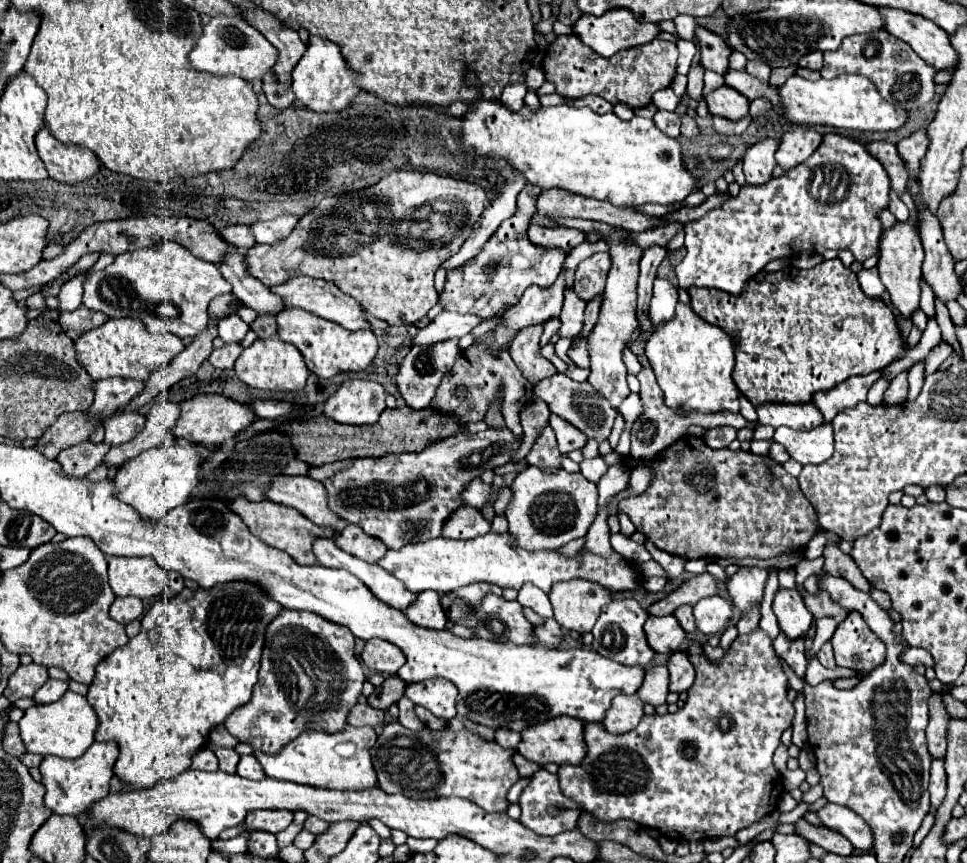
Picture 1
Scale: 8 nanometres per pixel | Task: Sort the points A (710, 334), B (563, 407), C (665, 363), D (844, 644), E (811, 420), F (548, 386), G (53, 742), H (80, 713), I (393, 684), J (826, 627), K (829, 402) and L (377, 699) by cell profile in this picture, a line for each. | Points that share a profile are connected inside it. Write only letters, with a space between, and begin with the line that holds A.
A C
B F
D
E
G H
I L
J
K

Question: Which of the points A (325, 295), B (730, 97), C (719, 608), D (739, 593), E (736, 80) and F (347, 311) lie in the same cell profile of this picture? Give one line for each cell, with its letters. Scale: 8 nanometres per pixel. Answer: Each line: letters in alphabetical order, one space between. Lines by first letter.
A F
B
C
D
E

